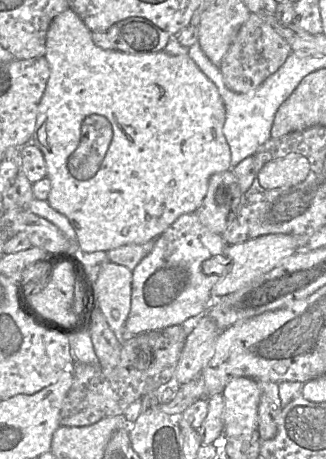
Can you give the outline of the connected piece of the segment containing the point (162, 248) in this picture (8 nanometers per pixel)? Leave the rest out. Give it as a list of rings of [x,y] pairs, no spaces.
[[[195,213],[178,217],[155,239],[152,251],[132,270],[131,307],[123,328],[123,336],[161,330],[175,325],[190,325],[197,320],[213,300],[212,287],[223,280],[232,268],[232,260],[225,254],[226,248],[227,244],[222,235],[207,229]]]

